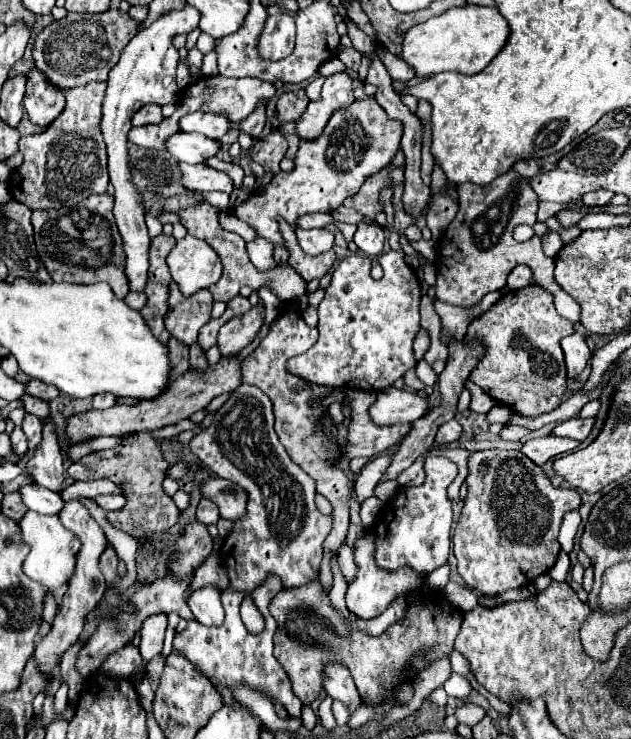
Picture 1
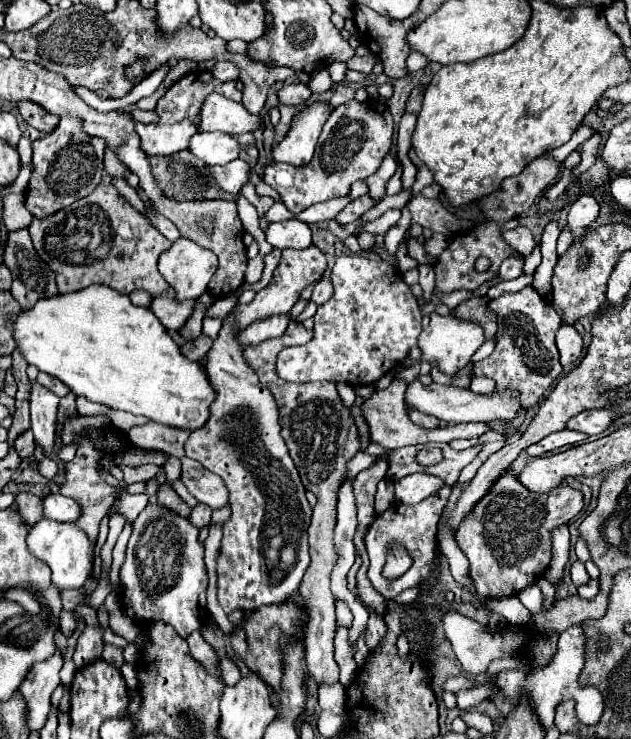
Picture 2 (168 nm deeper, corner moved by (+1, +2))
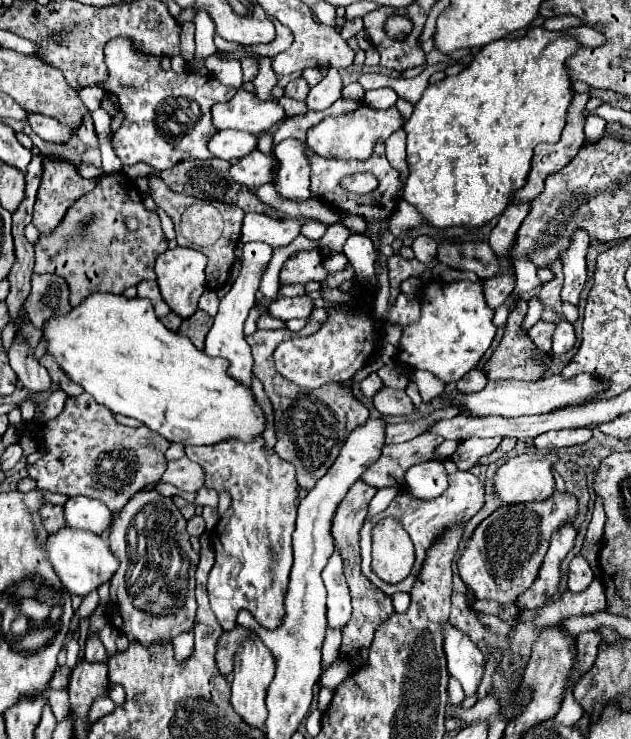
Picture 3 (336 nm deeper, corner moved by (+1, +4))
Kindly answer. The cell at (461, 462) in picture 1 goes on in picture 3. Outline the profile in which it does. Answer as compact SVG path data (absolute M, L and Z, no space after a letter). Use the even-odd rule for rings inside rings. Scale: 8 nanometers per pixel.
M420 434L410 442L386 444L382 456L360 476L368 486L374 488L404 488L404 474L410 466L436 460L434 448L442 444L444 438L436 434Z

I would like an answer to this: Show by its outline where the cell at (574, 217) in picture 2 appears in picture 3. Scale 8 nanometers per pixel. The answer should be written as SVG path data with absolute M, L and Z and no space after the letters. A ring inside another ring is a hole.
M578 230L574 240L566 252L562 252L560 260L564 264L564 284L560 290L560 300L570 302L574 306L580 304L580 292L586 284L586 252L590 246L590 238L586 232Z

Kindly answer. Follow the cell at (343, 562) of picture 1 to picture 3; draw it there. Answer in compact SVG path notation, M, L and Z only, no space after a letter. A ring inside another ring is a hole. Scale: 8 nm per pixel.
M328 630L326 632L326 642L324 642L324 648L322 648L322 670L326 670L328 666L334 664L334 660L338 658L338 652L340 652L340 642L342 642L342 634L340 630L332 632Z

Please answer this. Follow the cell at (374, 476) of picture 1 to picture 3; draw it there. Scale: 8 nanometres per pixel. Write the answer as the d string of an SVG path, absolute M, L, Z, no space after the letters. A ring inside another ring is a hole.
M338 552L332 554L328 566L322 572L326 590L328 590L328 628L344 628L350 620L350 594L348 584L342 574L342 558Z

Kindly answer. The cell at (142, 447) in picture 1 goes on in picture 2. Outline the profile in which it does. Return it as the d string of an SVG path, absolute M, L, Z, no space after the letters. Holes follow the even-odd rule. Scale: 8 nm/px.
M162 484L162 490L158 490L158 504L166 506L168 510L176 512L182 518L190 516L190 506L176 494L176 490L168 484Z

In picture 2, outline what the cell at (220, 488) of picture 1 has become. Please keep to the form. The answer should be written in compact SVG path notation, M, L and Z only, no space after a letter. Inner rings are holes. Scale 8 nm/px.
M184 456L180 480L198 502L208 504L210 508L228 506L228 488L224 488L224 482L220 480L220 476L206 470L200 462Z

